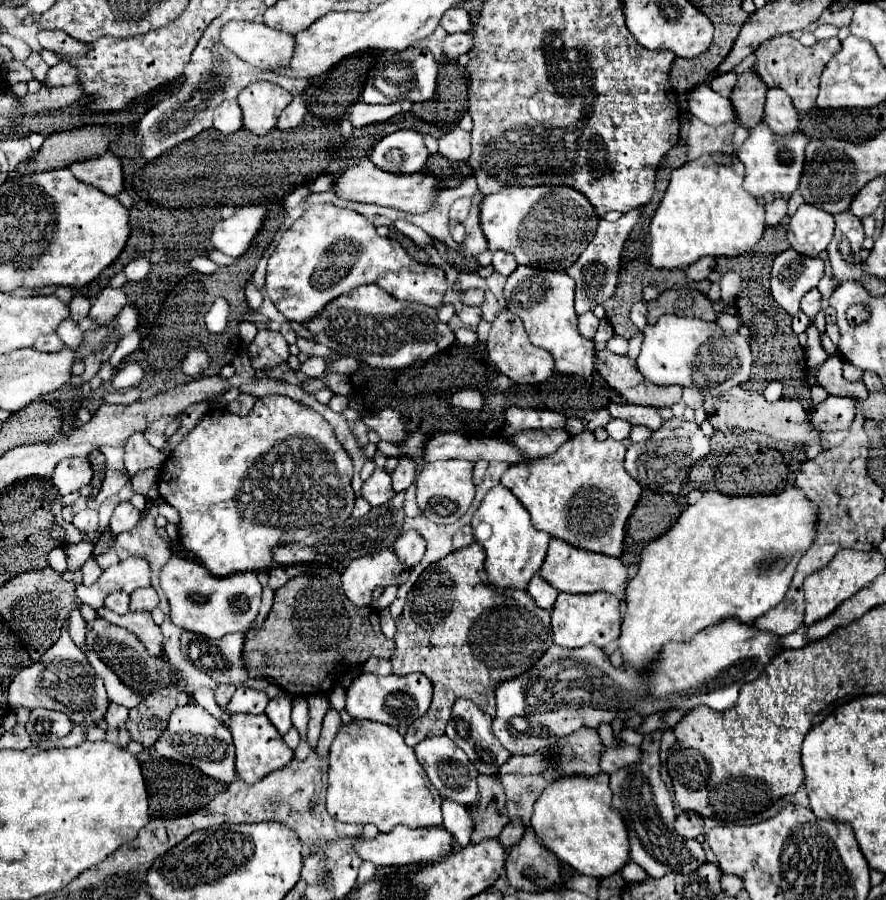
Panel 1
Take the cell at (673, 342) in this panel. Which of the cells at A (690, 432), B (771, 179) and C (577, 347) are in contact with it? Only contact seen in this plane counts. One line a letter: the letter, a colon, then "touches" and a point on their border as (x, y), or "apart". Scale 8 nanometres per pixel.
A: apart
B: apart
C: apart

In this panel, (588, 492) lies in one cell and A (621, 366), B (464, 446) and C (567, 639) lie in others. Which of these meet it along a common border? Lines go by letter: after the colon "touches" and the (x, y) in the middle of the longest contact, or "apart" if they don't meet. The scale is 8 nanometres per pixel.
A: apart
B: touches (519, 462)
C: apart

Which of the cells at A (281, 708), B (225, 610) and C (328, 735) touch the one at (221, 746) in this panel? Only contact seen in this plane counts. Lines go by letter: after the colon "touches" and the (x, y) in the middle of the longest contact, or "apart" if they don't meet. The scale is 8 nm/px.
A: apart
B: apart
C: apart

